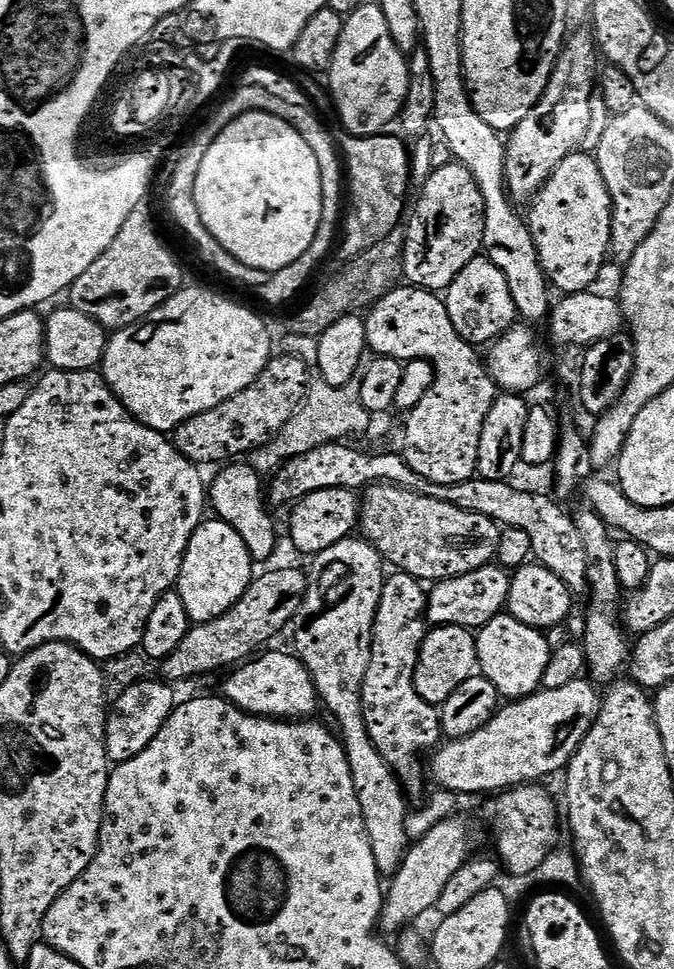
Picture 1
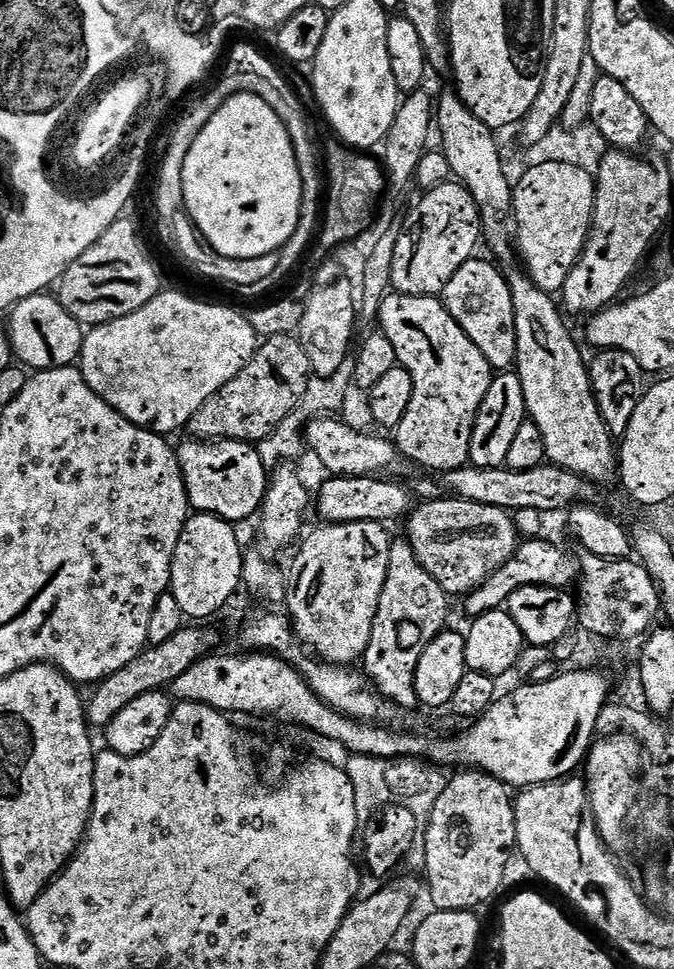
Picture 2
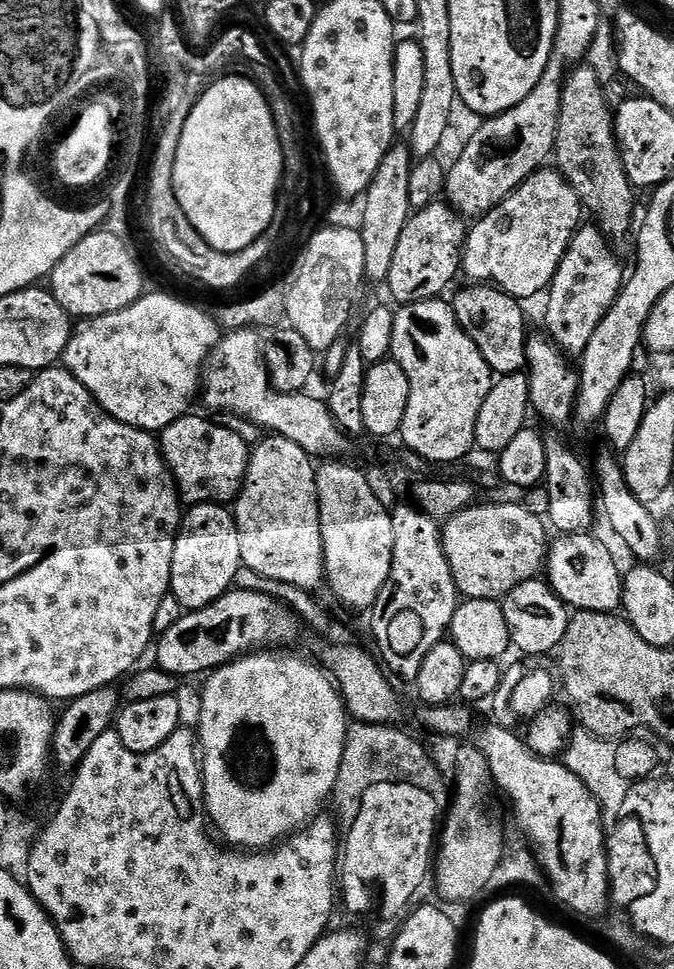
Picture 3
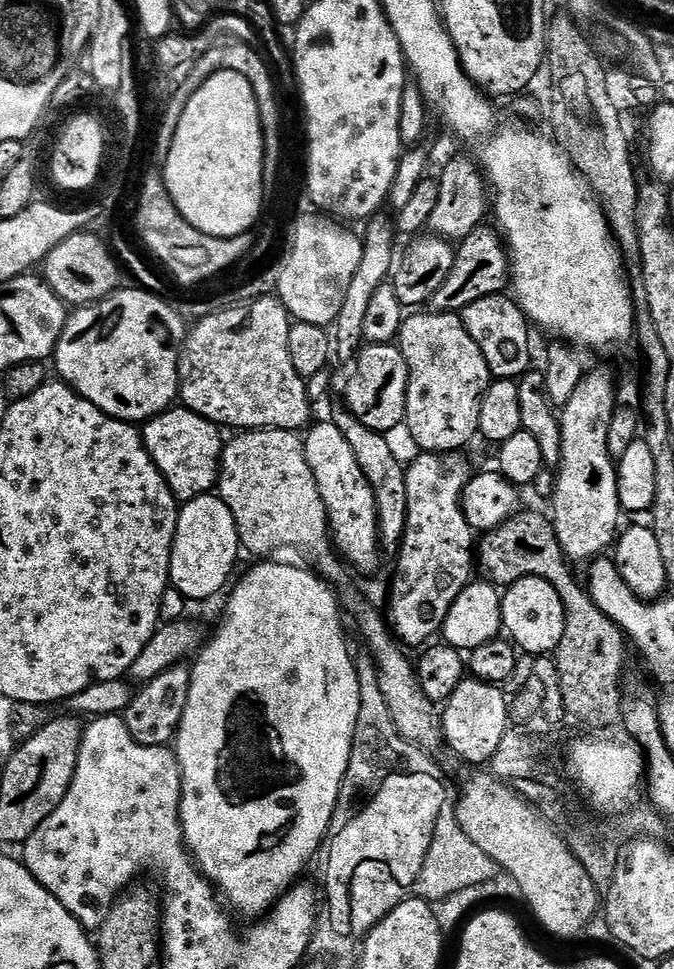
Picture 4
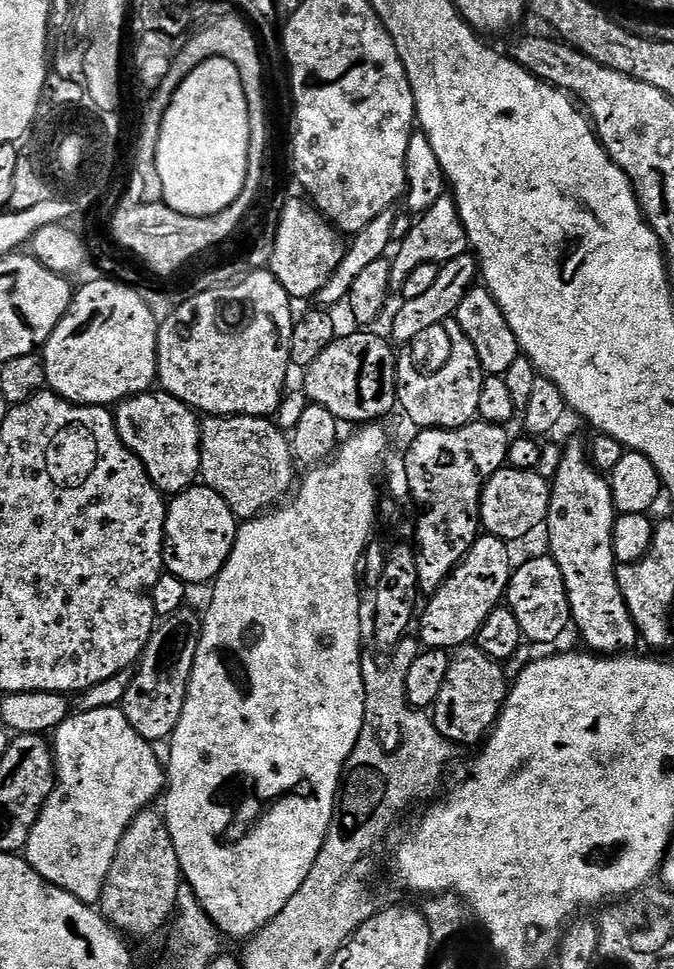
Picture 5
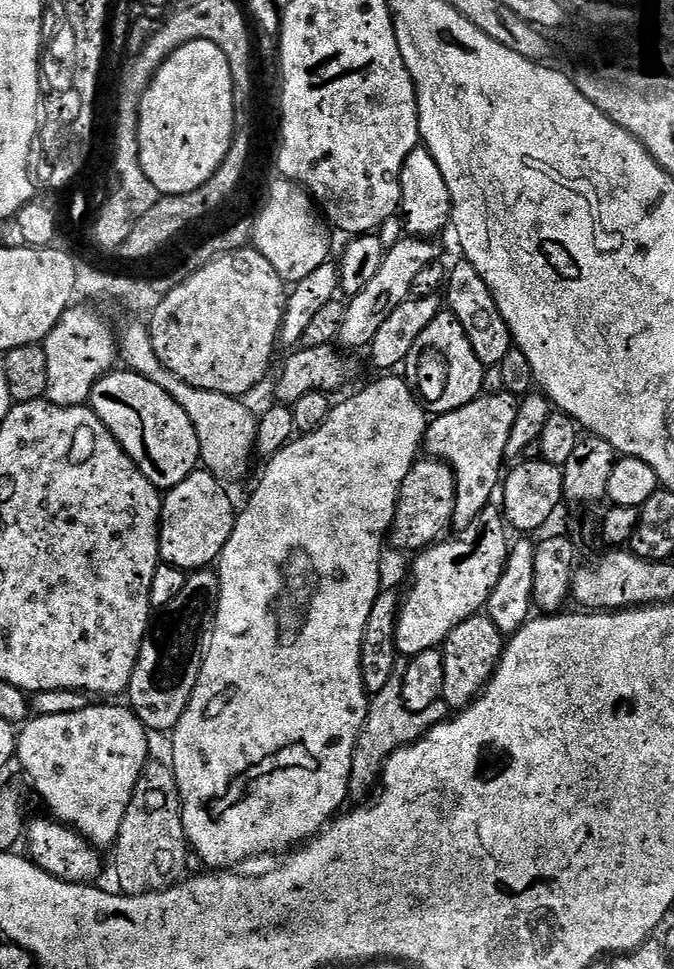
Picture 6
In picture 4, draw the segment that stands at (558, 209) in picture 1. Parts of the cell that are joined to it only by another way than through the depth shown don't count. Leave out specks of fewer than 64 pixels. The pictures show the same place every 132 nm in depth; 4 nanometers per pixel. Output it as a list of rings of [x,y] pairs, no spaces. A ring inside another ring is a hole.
[[[478,227],[465,240],[459,241],[454,266],[450,274],[446,274],[446,282],[442,282],[442,286],[438,286],[438,290],[432,295],[431,311],[460,314],[466,306],[470,306],[470,302],[478,302],[478,298],[494,296],[505,291],[506,281],[510,276],[510,261],[501,237],[489,228]]]

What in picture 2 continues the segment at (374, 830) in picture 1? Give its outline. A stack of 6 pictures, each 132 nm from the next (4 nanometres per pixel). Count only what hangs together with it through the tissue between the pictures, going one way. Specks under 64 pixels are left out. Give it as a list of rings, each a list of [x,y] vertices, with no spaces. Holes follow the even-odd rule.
[[[346,522],[319,525],[308,537],[303,537],[296,556],[296,585],[291,585],[286,601],[286,612],[291,619],[295,635],[304,648],[311,650],[326,663],[352,666],[363,661],[370,646],[382,586],[386,586],[388,563],[393,541],[388,540],[387,527],[378,522]]]

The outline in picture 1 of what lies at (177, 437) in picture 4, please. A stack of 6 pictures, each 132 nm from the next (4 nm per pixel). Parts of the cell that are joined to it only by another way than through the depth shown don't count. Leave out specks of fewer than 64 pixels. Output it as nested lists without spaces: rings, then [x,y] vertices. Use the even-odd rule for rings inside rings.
[[[232,462],[221,467],[220,472],[212,480],[212,488],[207,489],[206,496],[219,519],[224,520],[246,542],[248,553],[252,555],[253,561],[268,560],[272,551],[276,548],[276,530],[272,526],[272,520],[264,509],[264,488],[260,485],[262,476],[255,472],[246,462]]]

